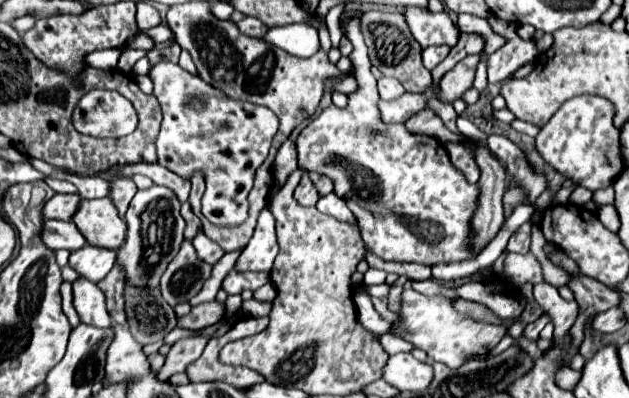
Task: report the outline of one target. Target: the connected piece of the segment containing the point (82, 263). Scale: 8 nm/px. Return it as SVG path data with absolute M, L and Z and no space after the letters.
M85 245L83 249L71 253L69 267L73 267L81 277L97 283L113 269L115 261L117 261L117 251Z

